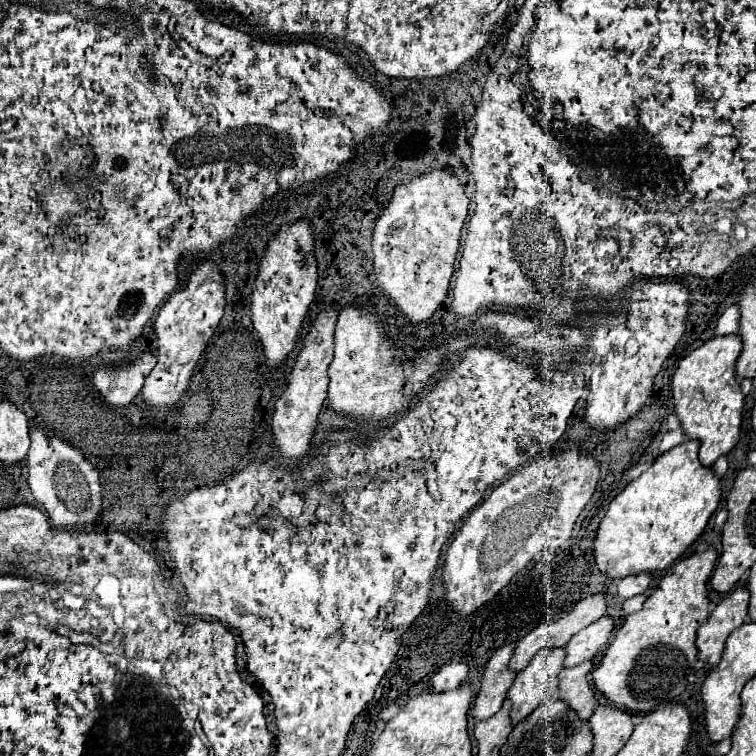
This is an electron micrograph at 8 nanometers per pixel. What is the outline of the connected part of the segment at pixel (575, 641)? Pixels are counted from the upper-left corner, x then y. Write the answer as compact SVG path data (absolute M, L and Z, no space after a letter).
M603 617L591 623L589 627L581 629L577 635L573 635L571 641L565 645L563 667L573 667L587 659L593 659L599 653L599 649L607 645L611 631L613 631L613 619Z

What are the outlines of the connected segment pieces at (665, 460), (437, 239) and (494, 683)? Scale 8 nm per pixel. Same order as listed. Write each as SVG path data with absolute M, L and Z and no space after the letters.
M697 441L673 447L611 501L593 541L593 557L605 577L623 579L663 571L703 533L709 517L719 507L721 481L713 475L711 467L699 463L697 451Z
M431 169L407 183L401 183L391 197L389 215L377 219L373 231L373 265L377 275L377 285L383 289L385 297L411 321L427 321L447 295L449 279L455 269L455 255L459 249L459 235L469 211L469 197L465 195L459 179L449 169Z
M507 643L499 647L491 659L485 665L483 677L481 677L481 687L475 695L473 707L471 707L471 717L477 721L489 719L497 709L501 709L505 693L509 691L515 673L507 669L507 663L513 655L513 643Z

